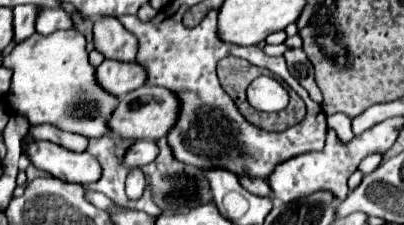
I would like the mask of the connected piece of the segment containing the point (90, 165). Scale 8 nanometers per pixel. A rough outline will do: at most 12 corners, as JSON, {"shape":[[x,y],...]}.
{"shape":[[50,140],[24,144],[30,162],[64,182],[100,178],[86,152],[68,152]]}

